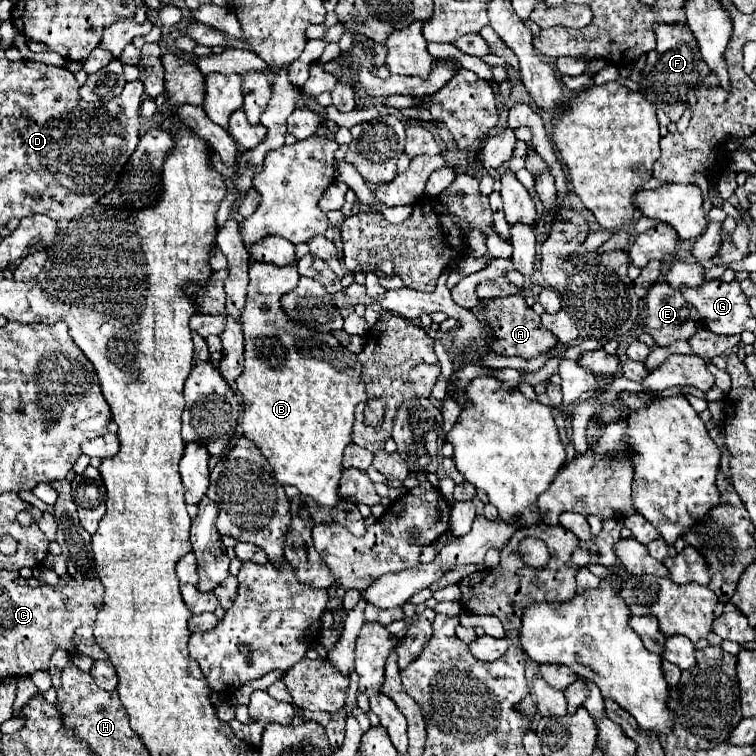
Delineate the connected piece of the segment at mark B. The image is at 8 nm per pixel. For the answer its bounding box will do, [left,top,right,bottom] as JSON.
[237,263,367,507]

